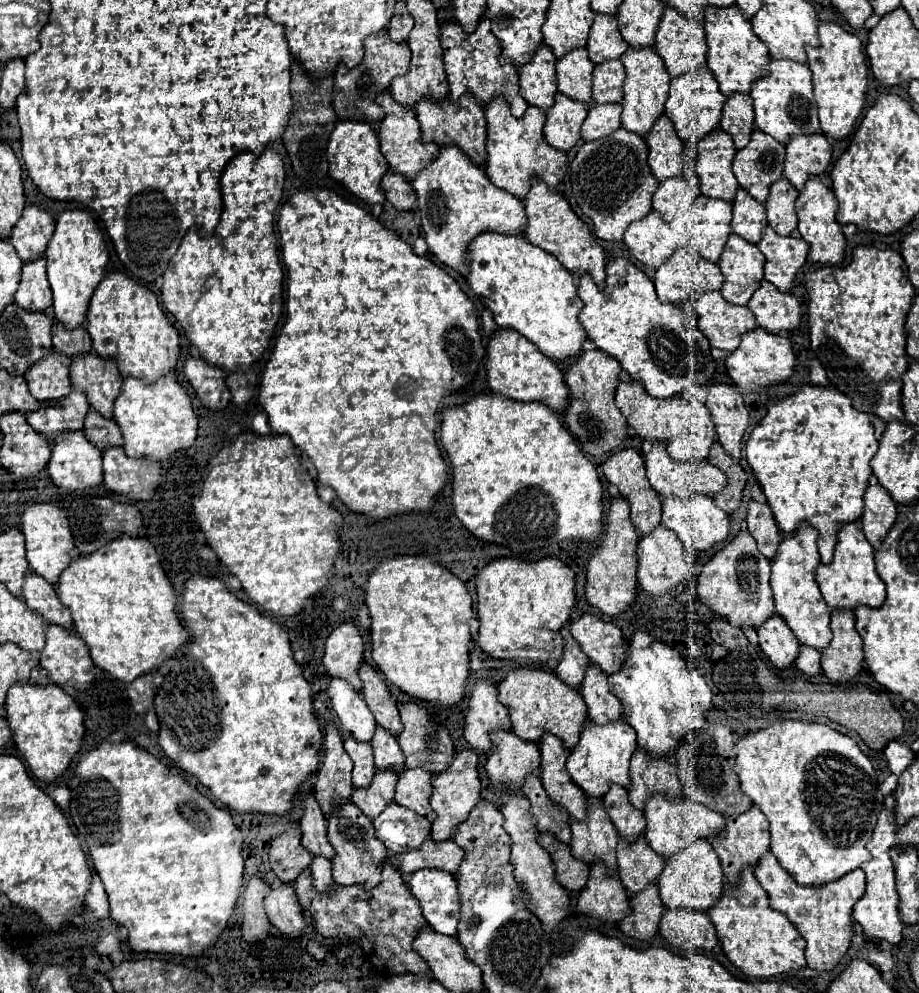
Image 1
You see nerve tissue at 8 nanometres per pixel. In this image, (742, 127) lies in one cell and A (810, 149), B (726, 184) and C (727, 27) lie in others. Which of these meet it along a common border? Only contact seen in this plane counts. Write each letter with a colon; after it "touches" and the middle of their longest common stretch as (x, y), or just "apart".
A: apart
B: touches (729, 135)
C: touches (737, 92)

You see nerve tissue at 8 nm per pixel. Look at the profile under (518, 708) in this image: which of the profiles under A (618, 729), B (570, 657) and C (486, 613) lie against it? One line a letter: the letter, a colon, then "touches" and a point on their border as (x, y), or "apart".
A: touches (579, 733)
B: touches (564, 681)
C: touches (535, 664)

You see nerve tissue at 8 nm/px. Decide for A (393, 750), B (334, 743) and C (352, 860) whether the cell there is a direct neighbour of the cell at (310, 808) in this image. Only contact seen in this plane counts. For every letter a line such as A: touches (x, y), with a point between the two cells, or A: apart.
A: apart
B: touches (319, 804)
C: touches (327, 839)

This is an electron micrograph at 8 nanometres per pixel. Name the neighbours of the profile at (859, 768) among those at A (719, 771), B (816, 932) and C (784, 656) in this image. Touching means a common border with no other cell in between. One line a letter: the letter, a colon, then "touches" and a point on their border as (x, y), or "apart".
A: touches (737, 774)
B: touches (805, 884)
C: apart

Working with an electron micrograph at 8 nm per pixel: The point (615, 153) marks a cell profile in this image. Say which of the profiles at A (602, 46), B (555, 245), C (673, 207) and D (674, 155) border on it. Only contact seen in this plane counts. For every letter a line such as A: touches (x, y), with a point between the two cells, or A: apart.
A: apart
B: touches (593, 232)
C: touches (653, 194)
D: touches (647, 162)

